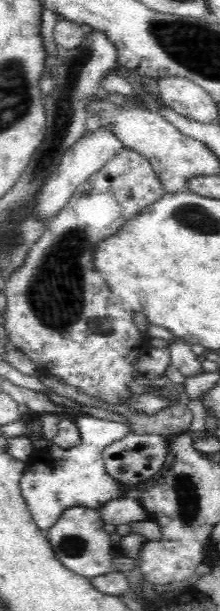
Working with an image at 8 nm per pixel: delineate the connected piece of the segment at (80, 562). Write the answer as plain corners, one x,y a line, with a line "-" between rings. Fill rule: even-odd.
71,508
71,512
63,512
59,524
48,531
51,548
57,560
80,576
91,578
99,574
113,573
113,542
105,532
105,523
98,511
91,508

